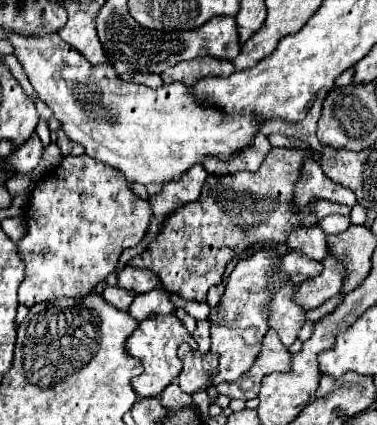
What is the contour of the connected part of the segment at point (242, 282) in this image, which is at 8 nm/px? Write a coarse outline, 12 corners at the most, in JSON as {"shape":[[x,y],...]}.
{"shape":[[277,247],[237,263],[211,309],[213,385],[237,381],[269,330],[282,280],[317,277],[323,263]]}

